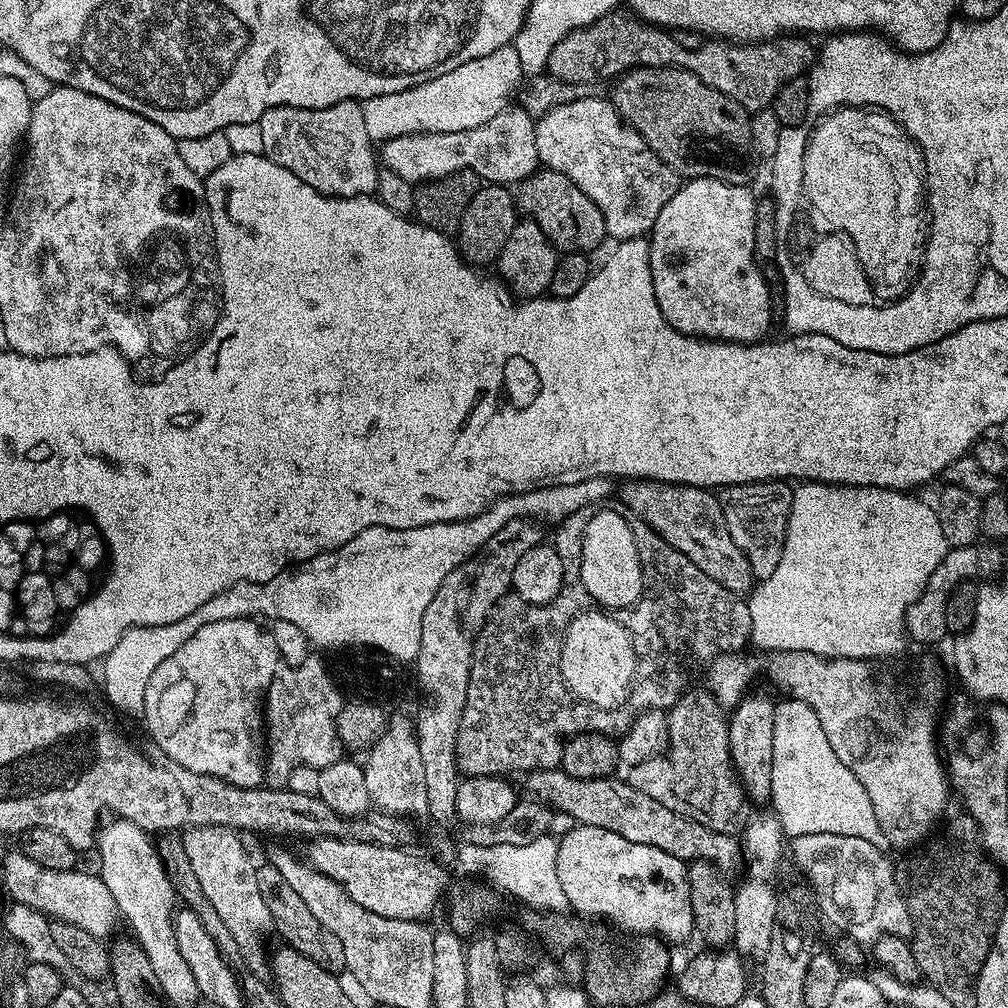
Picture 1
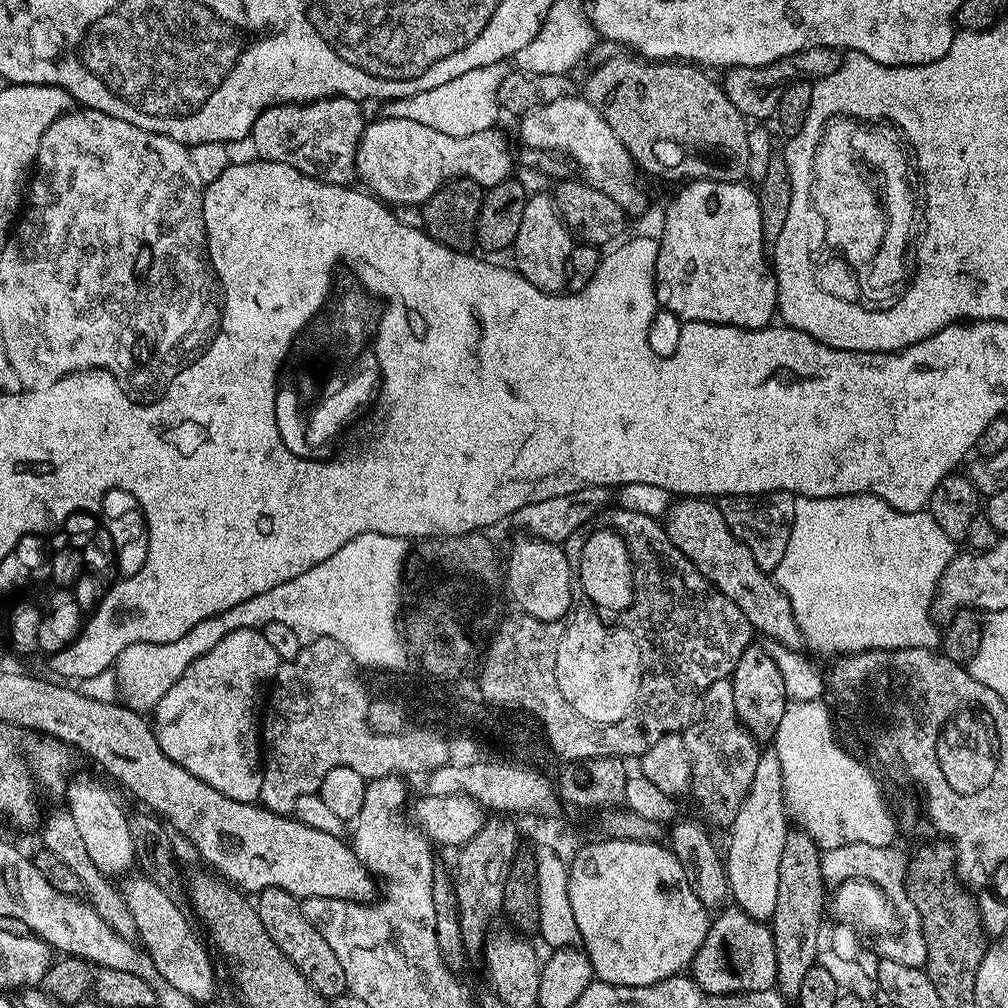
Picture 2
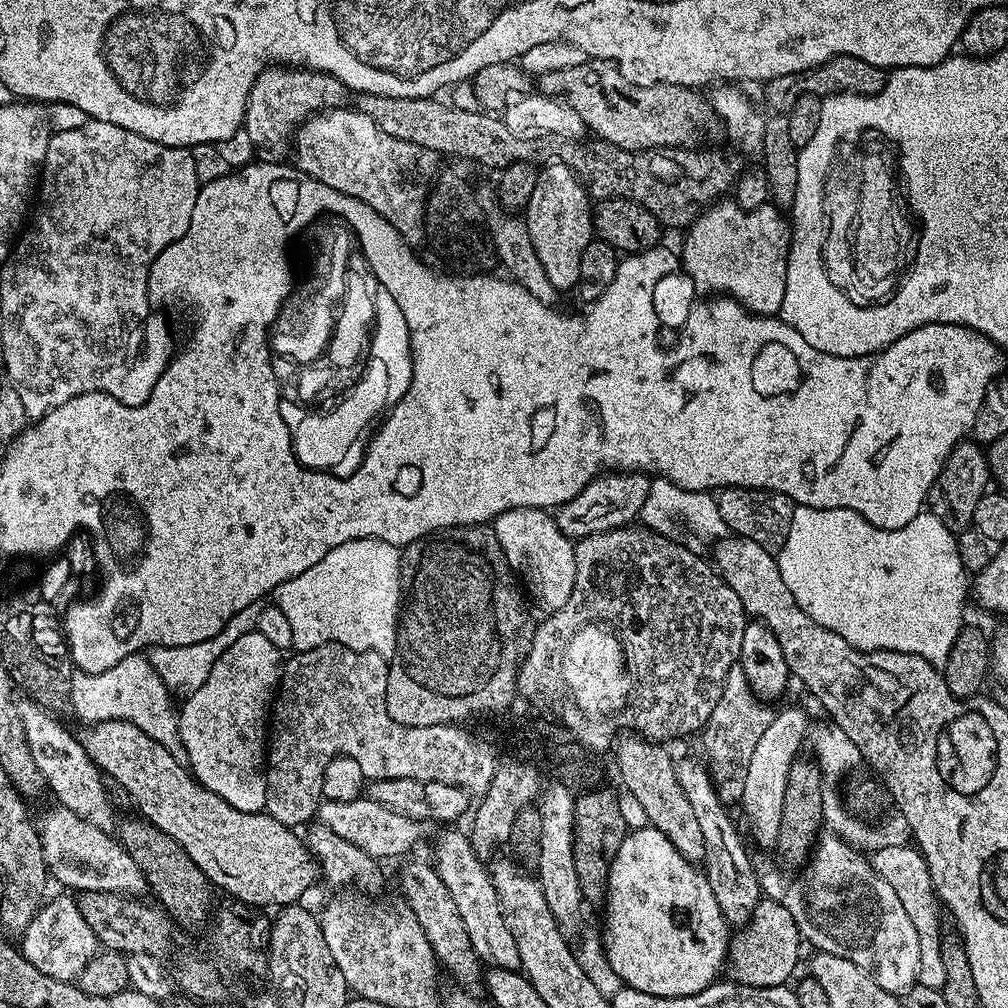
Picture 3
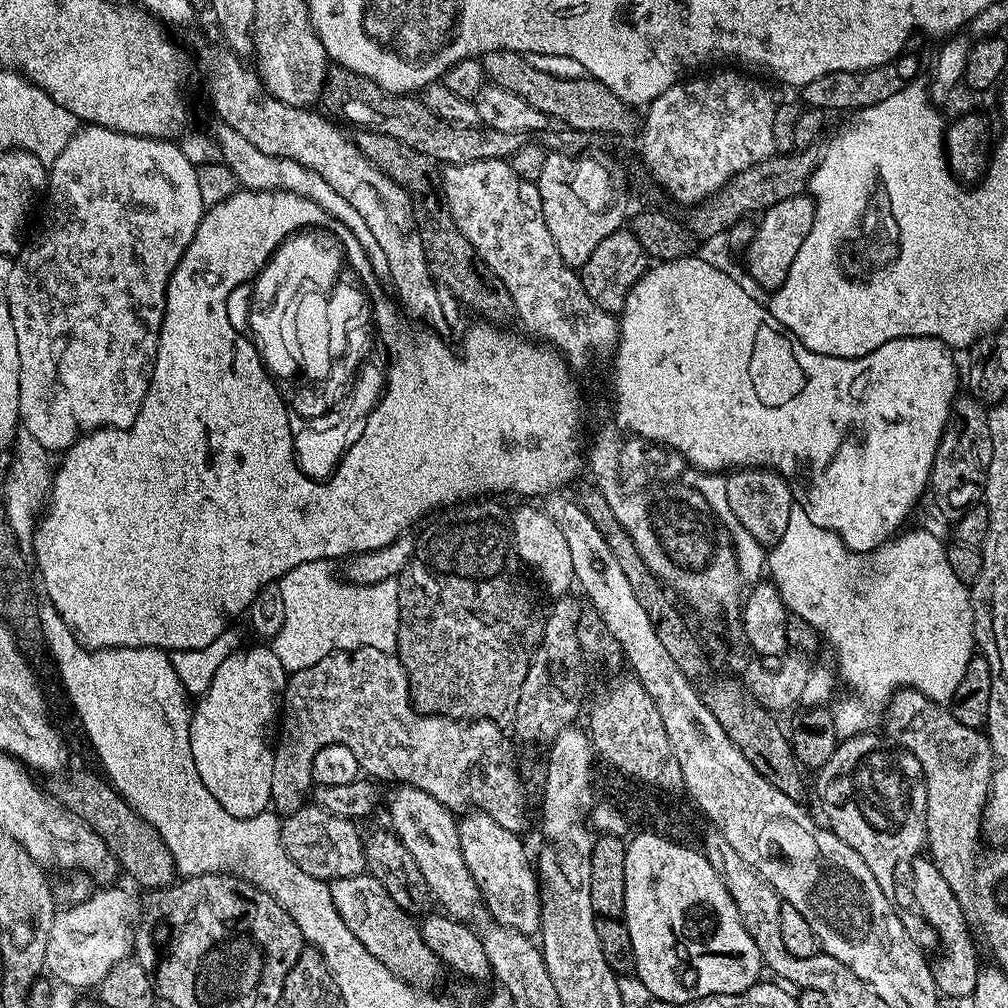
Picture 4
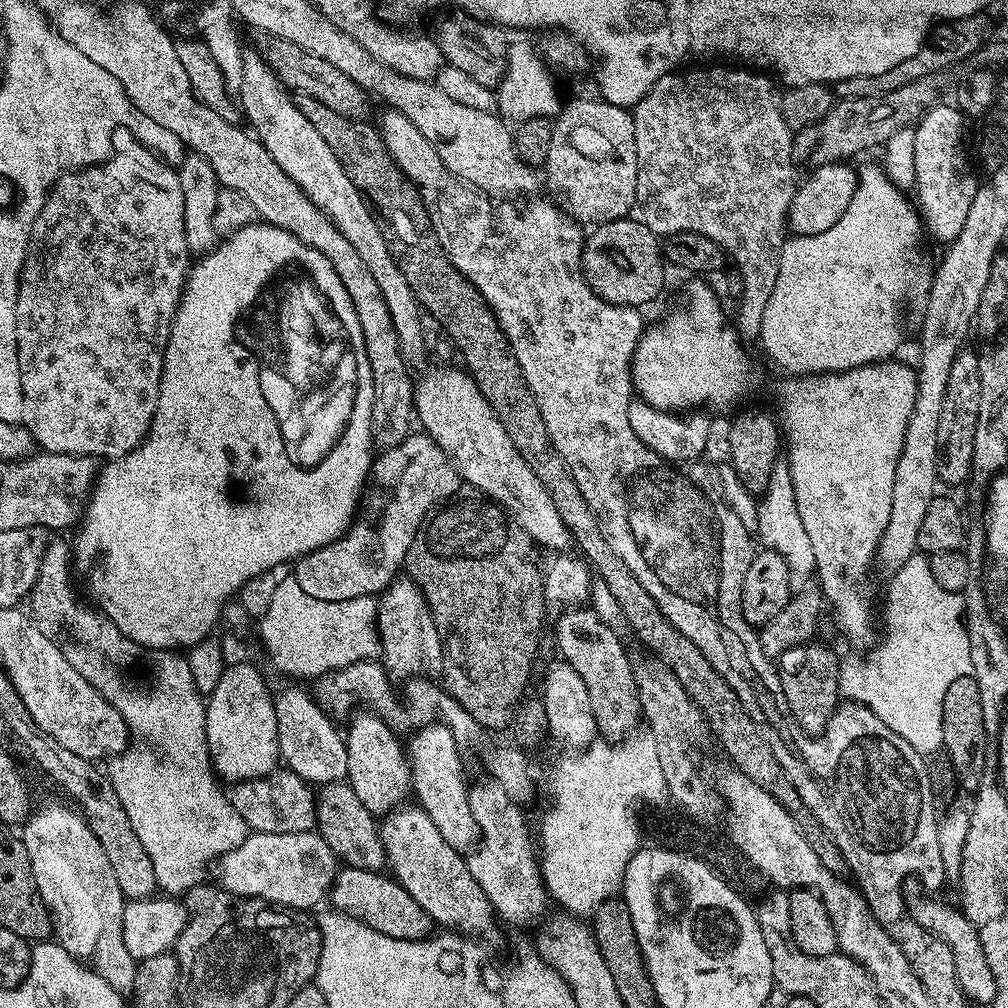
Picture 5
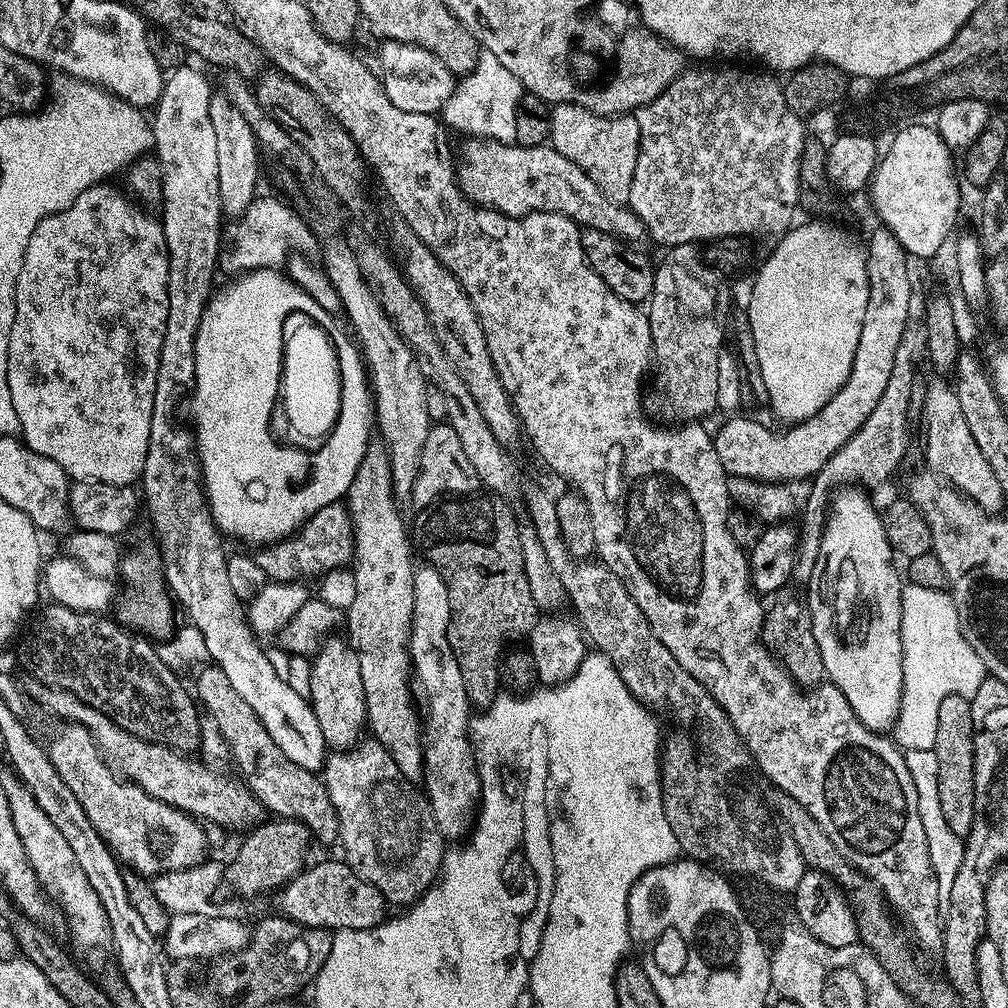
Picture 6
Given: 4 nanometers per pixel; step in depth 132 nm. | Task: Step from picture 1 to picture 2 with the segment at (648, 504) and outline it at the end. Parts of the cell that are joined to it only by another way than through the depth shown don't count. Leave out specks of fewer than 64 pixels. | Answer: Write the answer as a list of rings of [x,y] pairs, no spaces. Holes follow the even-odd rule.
[[[680,498],[675,503],[668,512],[668,520],[663,521],[664,533],[670,542],[674,542],[674,546],[698,566],[700,573],[746,614],[757,633],[762,632],[769,636],[769,641],[786,648],[799,649],[802,637],[790,598],[786,598],[775,579],[754,562],[754,554],[750,554],[747,546],[734,538],[730,526],[726,526],[726,518],[722,518],[719,503],[708,498]]]

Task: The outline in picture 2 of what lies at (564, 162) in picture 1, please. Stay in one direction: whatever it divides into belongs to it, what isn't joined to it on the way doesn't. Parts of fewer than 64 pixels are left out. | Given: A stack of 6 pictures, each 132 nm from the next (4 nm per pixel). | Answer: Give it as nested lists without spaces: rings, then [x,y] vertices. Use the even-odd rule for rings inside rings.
[[[583,95],[558,98],[558,102],[550,102],[550,106],[538,106],[538,110],[530,110],[519,117],[518,124],[520,124],[520,136],[524,139],[522,142],[524,148],[554,152],[567,158],[575,167],[577,164],[581,172],[579,175],[587,183],[602,190],[602,194],[610,194],[610,198],[614,198],[614,202],[618,202],[618,206],[622,206],[622,210],[629,217],[636,216],[643,210],[644,192],[640,189],[639,178],[636,177],[636,172],[638,173],[636,161],[632,159],[626,146],[622,146],[618,134],[614,134],[614,130],[606,126],[602,114],[598,114],[598,110],[594,110],[594,106],[590,106],[590,102],[584,99]]]

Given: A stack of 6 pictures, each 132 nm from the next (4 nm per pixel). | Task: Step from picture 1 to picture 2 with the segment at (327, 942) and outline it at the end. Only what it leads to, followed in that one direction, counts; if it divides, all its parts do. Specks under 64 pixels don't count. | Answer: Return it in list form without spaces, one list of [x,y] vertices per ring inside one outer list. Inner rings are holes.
[[[267,888],[255,897],[254,907],[258,918],[262,918],[262,926],[266,930],[266,934],[270,934],[270,938],[274,938],[274,946],[278,946],[280,953],[288,956],[290,962],[294,962],[294,966],[298,966],[298,970],[314,986],[314,990],[318,990],[325,998],[345,995],[348,983],[342,974],[342,962],[338,962],[338,958],[334,958],[334,950],[330,950],[326,938],[322,938],[322,934],[318,934],[318,930],[310,923],[304,912],[304,904],[297,897],[281,888]]]

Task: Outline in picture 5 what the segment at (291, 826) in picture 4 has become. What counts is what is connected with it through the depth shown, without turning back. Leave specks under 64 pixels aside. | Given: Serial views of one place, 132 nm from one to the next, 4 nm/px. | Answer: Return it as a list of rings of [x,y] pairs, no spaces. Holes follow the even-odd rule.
[[[296,831],[290,834],[266,834],[252,832],[232,851],[221,857],[219,883],[225,891],[243,899],[260,899],[265,903],[295,911],[312,910],[322,898],[327,897],[336,879],[338,861],[329,844],[317,831]]]

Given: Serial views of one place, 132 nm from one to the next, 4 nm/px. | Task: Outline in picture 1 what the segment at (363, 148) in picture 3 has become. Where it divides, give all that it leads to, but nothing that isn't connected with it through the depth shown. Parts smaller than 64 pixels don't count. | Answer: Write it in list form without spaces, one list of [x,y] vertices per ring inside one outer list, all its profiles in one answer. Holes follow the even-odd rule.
[[[519,106],[504,108],[498,114],[494,114],[494,118],[490,118],[490,122],[482,122],[482,126],[474,126],[470,130],[423,132],[422,134],[399,136],[393,140],[383,141],[381,148],[384,149],[379,149],[378,156],[383,167],[389,168],[394,174],[411,182],[440,180],[443,176],[449,176],[455,172],[471,170],[480,177],[481,181],[488,184],[516,186],[541,167],[536,145],[536,120],[526,109]]]

